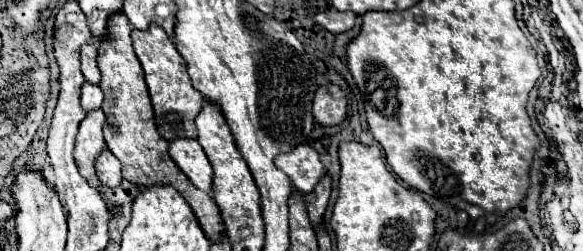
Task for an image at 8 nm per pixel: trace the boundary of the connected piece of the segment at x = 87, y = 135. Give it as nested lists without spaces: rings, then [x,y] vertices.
[[[93,111],[79,125],[79,133],[75,139],[75,153],[73,153],[75,163],[79,167],[79,173],[87,179],[91,187],[99,187],[99,179],[95,175],[95,159],[107,147],[103,139],[103,127],[105,127],[103,111]]]

